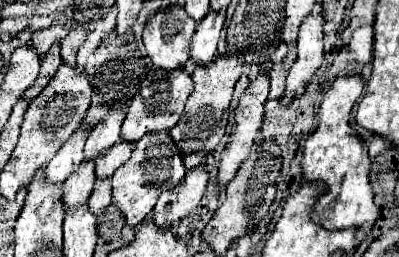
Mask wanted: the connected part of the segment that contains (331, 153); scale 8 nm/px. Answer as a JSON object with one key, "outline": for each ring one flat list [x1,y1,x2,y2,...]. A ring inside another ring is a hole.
{"outline":[[346,75,334,79,330,91,326,91,318,109,318,129,304,143,302,171,306,181,324,181,328,191,318,199,312,219,326,229,362,227,366,233,372,229,378,207,374,205,374,193,370,185,370,157,368,143,354,135,350,125,350,111,364,91,360,75]]}

